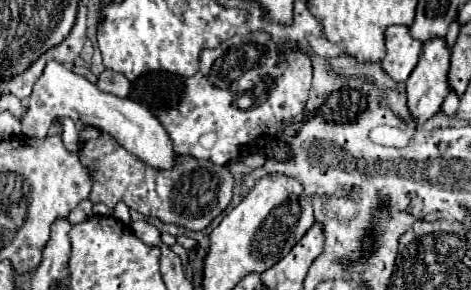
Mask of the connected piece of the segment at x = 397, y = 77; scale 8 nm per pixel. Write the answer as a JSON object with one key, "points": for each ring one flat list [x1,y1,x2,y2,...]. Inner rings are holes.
{"points":[[389,26,385,32,387,56,381,68,391,76,393,82,405,82,417,66,423,44,409,34,407,26]]}

